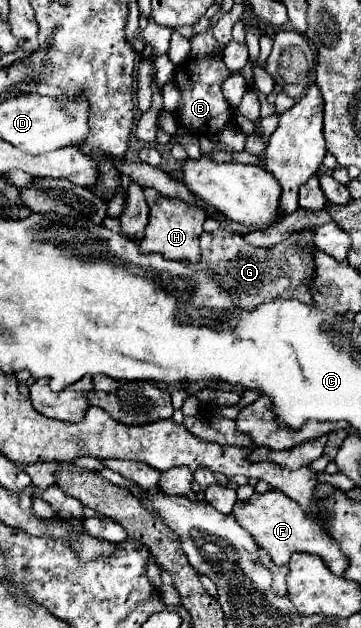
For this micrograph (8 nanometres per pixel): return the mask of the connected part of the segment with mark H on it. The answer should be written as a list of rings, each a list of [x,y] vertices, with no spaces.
[[[144,189],[146,201],[150,205],[150,221],[146,225],[146,237],[140,243],[142,253],[160,253],[166,259],[174,261],[200,261],[200,235],[202,235],[202,223],[206,219],[206,209],[200,205],[188,205],[178,197],[164,197],[156,193],[154,189]]]

